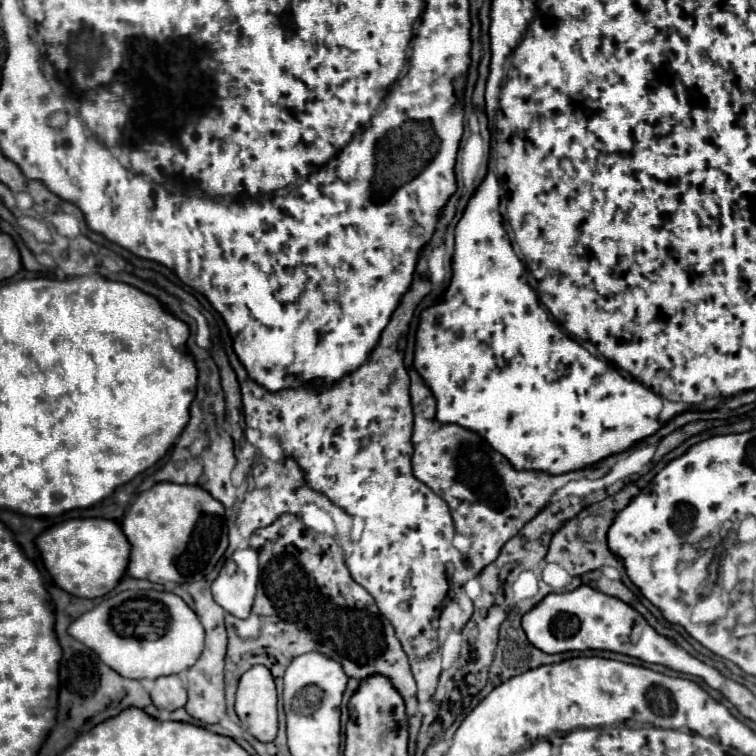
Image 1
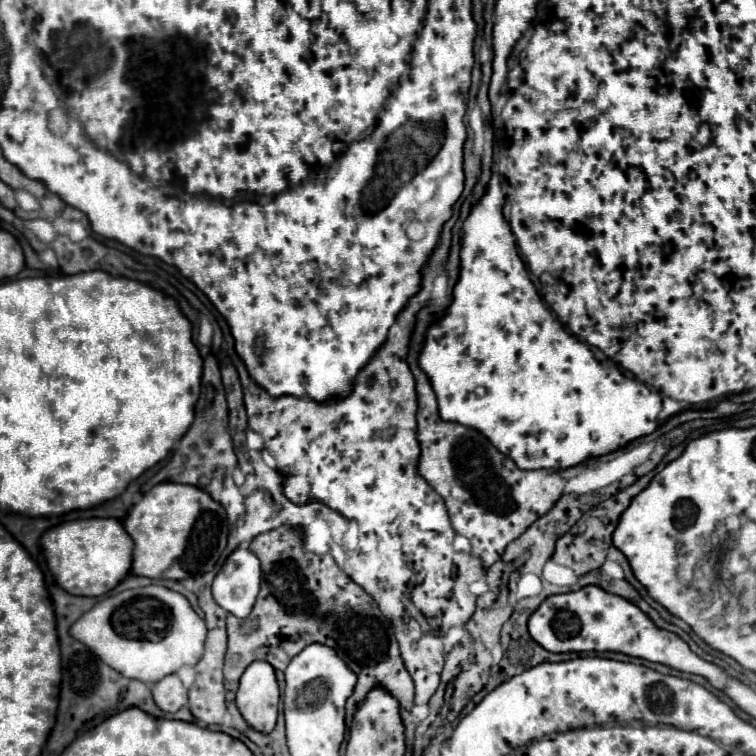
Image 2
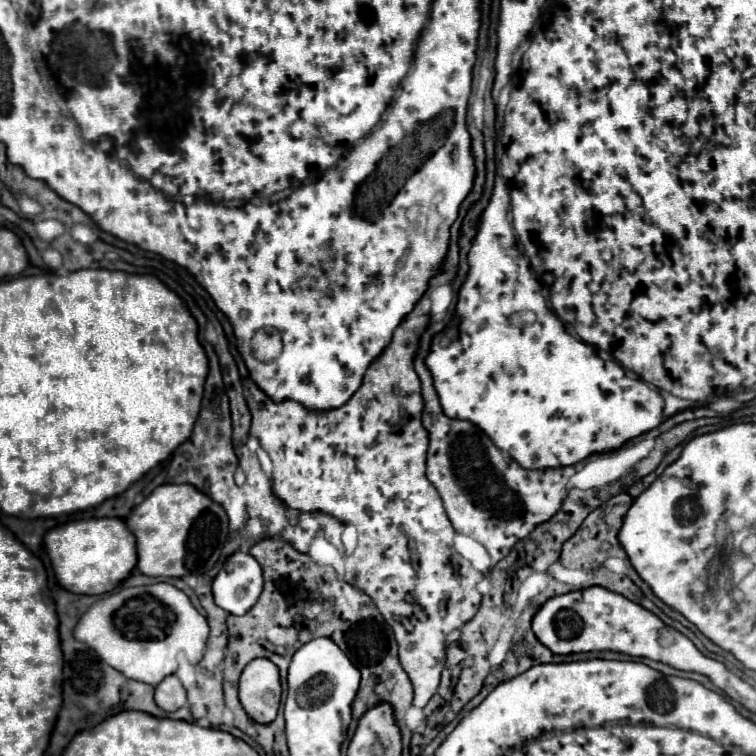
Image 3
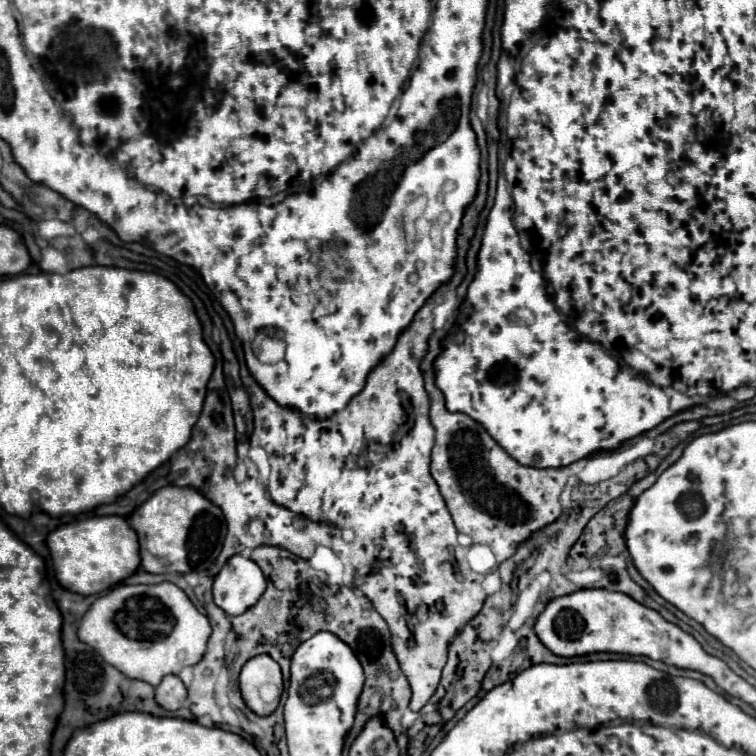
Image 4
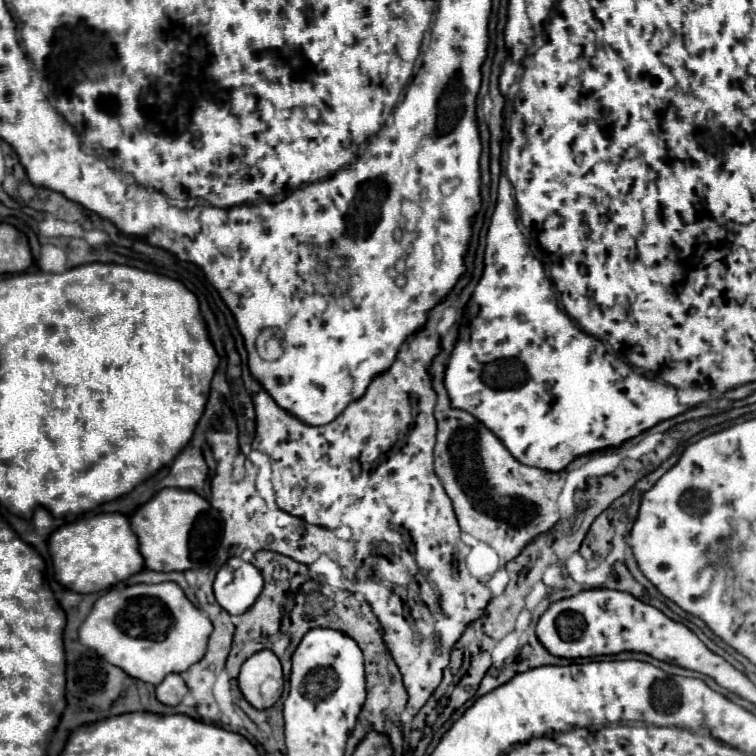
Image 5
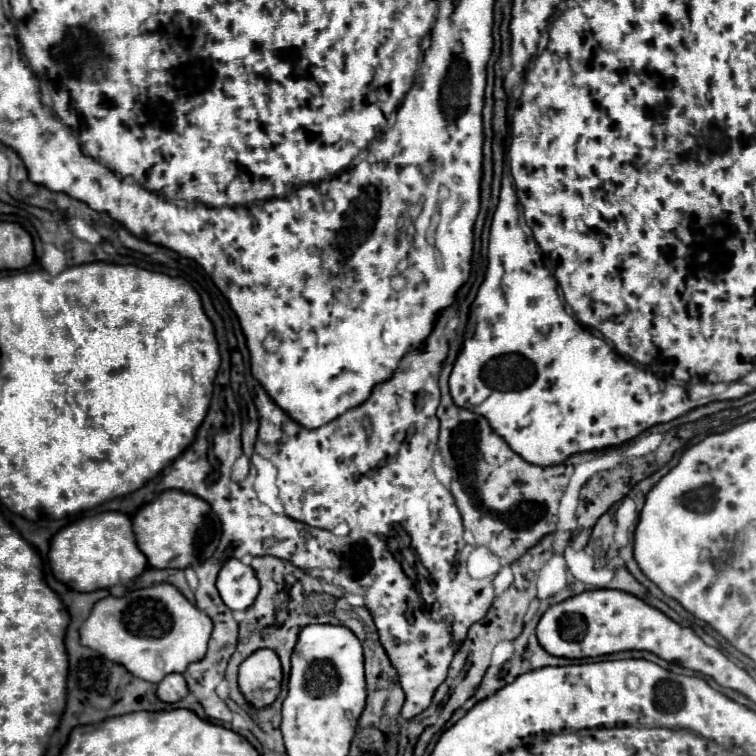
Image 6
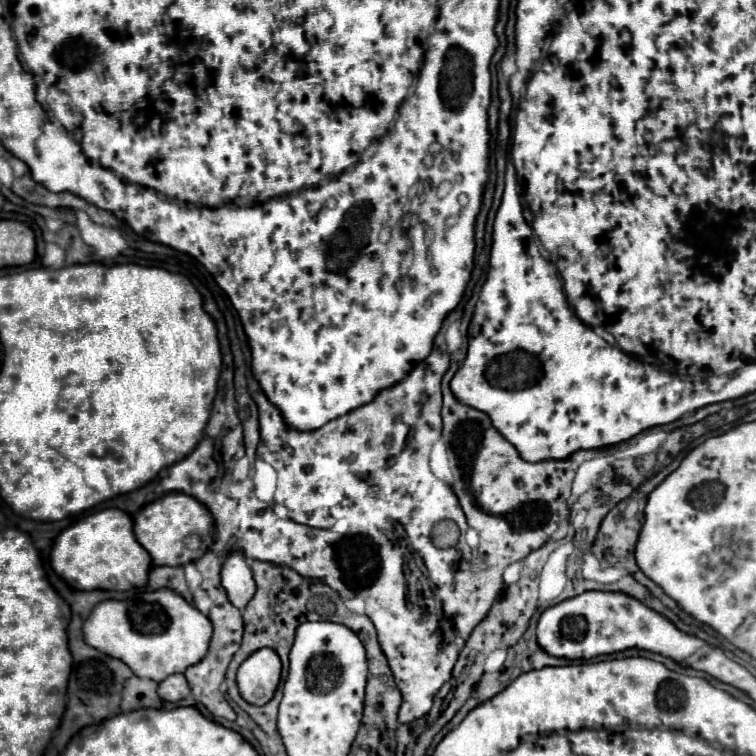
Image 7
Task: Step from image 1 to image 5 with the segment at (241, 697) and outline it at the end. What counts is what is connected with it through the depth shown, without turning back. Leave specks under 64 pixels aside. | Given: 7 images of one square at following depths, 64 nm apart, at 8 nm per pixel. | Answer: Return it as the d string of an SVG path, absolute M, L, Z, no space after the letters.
M260 650L252 654L240 668L238 686L244 698L258 710L270 708L282 694L282 666L274 652Z

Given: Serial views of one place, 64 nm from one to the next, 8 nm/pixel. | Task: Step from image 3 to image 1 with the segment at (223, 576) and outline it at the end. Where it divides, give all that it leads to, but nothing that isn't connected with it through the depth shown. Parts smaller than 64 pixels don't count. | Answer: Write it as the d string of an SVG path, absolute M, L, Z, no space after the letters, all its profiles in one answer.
M236 550L212 582L214 600L232 616L248 618L260 578L256 550Z

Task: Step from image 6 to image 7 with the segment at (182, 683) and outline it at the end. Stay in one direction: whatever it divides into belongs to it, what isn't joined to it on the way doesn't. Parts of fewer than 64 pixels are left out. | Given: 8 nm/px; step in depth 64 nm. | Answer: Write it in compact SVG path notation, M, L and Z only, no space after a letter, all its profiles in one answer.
M172 674L166 680L158 684L158 696L166 702L178 702L186 696L190 696L190 686L184 678L184 674Z

